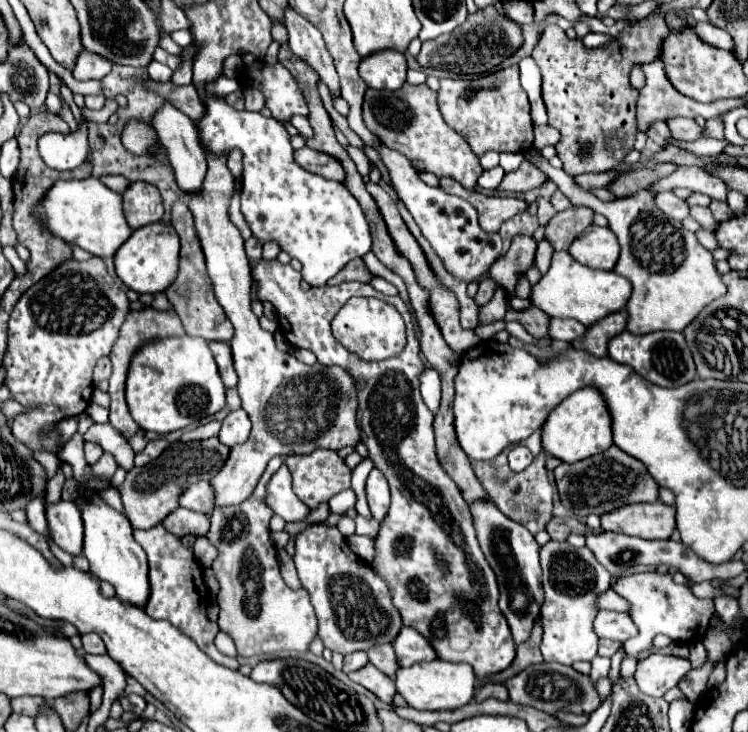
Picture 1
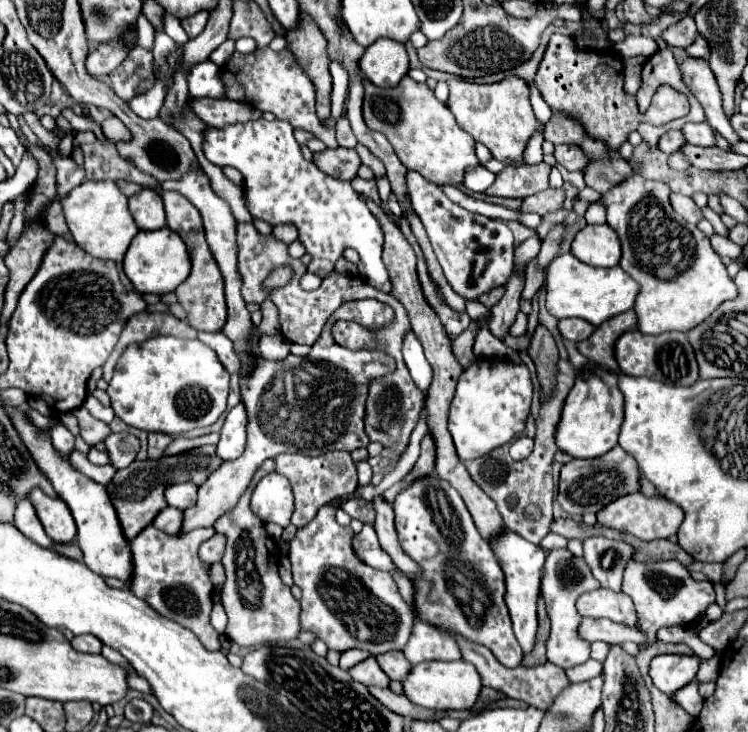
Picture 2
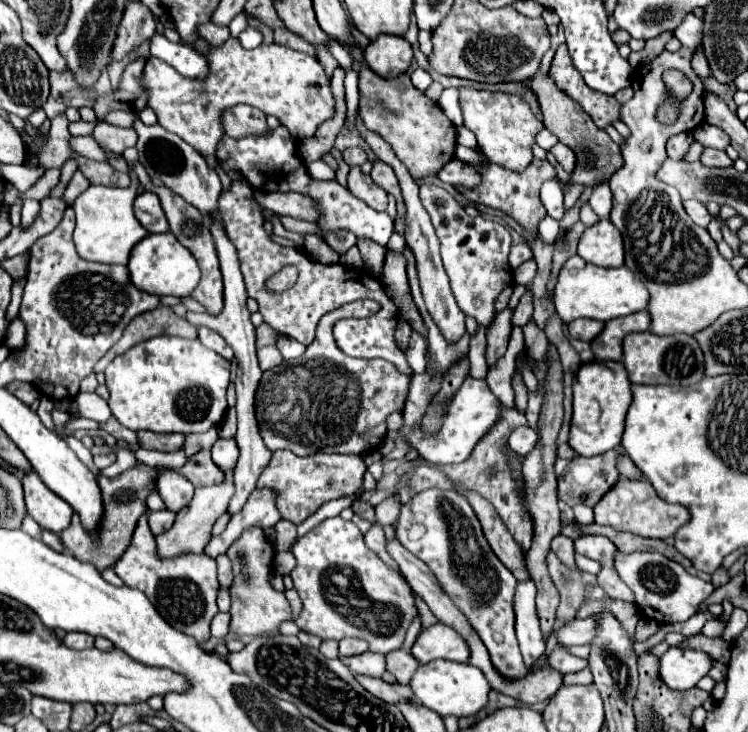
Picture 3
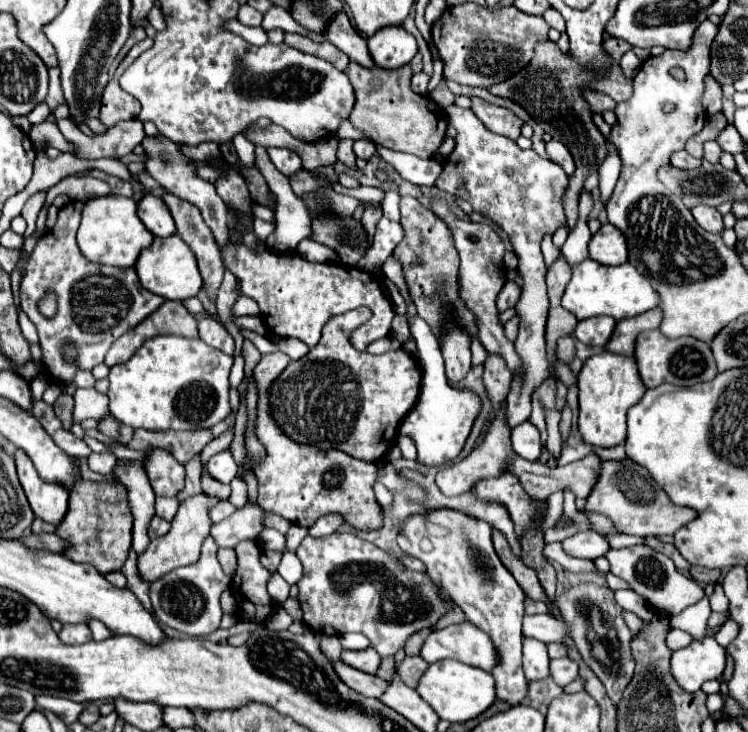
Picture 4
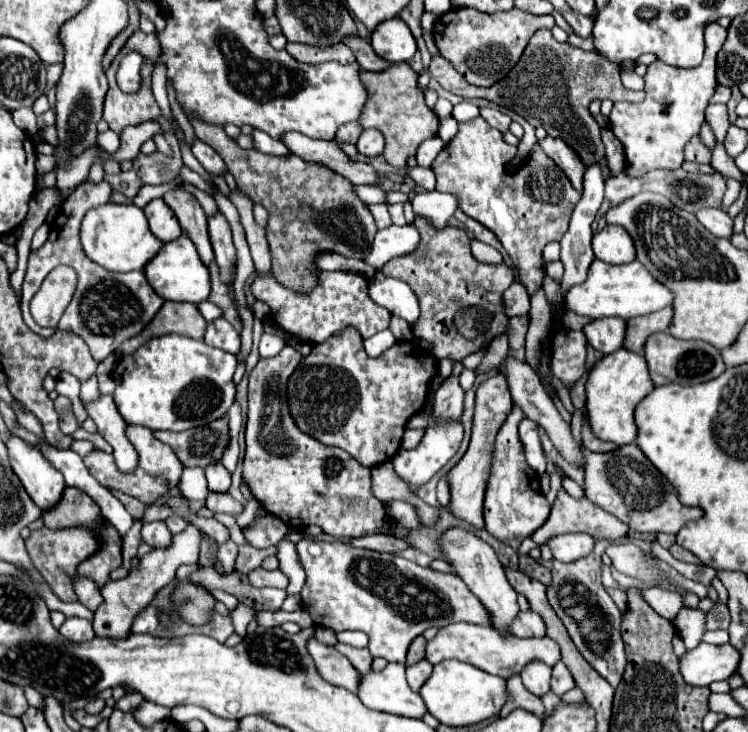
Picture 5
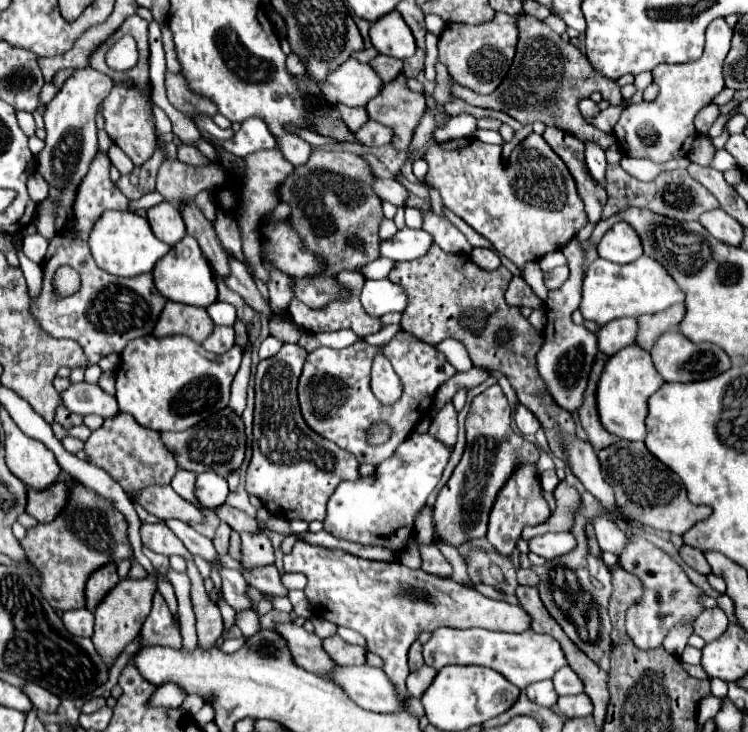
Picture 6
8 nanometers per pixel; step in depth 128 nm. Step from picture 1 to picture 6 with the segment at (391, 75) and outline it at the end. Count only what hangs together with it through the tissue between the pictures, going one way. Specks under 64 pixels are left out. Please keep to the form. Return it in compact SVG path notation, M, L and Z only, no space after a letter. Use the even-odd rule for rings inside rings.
M392 10L388 16L382 16L380 22L372 24L370 40L372 40L372 46L380 54L394 56L400 60L406 60L406 58L414 56L414 52L416 52L414 36L412 36L410 28L406 26L406 22L402 20L400 12L396 12L396 10Z

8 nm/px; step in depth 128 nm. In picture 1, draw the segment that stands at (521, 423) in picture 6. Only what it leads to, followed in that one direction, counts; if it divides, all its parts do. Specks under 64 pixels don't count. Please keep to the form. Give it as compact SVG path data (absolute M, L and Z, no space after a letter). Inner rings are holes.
M514 446L508 454L508 462L512 472L522 472L524 468L528 468L532 464L534 456L530 454L530 450L526 446Z

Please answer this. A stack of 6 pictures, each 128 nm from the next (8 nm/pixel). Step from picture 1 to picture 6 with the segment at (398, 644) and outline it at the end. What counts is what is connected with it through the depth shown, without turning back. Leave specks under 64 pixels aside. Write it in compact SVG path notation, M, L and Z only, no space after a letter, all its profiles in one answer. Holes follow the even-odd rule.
M438 628L432 632L432 638L424 644L422 654L424 662L436 670L448 664L486 666L506 676L518 688L526 688L526 684L530 682L552 678L562 666L566 666L566 658L560 650L560 644L552 636L538 634L534 630L522 634L504 634L484 628Z

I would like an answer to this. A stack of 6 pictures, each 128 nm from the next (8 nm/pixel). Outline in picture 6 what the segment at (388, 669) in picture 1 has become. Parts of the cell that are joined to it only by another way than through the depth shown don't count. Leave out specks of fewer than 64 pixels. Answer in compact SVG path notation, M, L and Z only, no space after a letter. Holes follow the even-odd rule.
M426 664L420 670L410 672L410 676L406 680L406 688L408 688L410 696L420 698L424 694L424 690L432 684L432 678L434 676L436 676L436 670L432 666L426 666Z

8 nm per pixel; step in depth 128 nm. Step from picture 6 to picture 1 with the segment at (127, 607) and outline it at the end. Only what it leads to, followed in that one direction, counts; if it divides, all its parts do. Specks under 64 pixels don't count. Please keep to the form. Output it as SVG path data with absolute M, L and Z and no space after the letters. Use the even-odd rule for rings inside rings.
M206 148L204 156L208 162L208 172L198 192L188 194L188 208L194 216L194 228L206 258L208 276L214 284L216 300L234 326L230 346L238 374L238 394L242 408L252 420L248 440L230 450L228 464L224 464L220 474L212 478L216 506L224 506L240 504L252 494L270 458L308 454L316 448L340 450L344 446L354 446L360 436L354 404L356 392L348 372L336 366L306 366L292 354L278 350L273 334L260 328L258 318L252 312L252 274L244 254L244 240L228 216L228 206L234 194L234 176L226 166L228 156L208 152ZM350 298L334 316L332 334L336 334L340 344L364 360L384 360L388 356L396 356L406 344L402 316L394 306L376 298Z

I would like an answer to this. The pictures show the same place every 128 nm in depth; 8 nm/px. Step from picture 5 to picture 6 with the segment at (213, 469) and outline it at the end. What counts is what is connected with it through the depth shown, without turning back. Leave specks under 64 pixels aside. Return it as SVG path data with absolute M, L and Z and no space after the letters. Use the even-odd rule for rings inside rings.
M208 470L198 474L196 480L196 496L206 508L216 508L226 502L228 496L228 482L224 476Z

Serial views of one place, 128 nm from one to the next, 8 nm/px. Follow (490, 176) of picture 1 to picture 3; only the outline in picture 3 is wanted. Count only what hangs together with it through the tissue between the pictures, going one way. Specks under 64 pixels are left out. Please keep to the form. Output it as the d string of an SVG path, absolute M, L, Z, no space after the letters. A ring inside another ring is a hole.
M454 158L452 164L448 164L448 168L444 168L444 172L440 172L438 178L446 184L464 186L464 188L476 188L482 182L480 172L472 164L460 162L458 158Z

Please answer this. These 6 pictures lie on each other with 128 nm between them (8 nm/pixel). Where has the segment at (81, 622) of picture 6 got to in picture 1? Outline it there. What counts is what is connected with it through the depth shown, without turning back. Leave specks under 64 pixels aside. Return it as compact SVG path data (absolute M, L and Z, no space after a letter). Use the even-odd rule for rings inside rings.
M84 634L82 644L88 654L106 654L106 646L98 634Z

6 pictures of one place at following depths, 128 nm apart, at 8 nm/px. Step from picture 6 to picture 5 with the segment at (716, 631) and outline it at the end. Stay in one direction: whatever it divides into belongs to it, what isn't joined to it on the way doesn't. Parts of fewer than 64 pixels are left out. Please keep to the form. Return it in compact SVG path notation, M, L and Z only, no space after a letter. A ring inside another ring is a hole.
M714 604L714 608L706 616L706 628L708 630L718 630L718 628L728 628L730 624L730 612L726 604Z

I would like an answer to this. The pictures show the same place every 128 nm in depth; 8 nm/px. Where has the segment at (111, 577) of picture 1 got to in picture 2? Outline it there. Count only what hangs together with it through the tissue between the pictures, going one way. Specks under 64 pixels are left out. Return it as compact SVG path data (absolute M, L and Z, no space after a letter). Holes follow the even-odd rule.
M6 406L6 412L12 418L14 428L18 430L20 438L24 440L24 444L32 452L32 458L36 460L36 464L40 466L40 470L50 478L50 482L54 484L54 490L58 492L58 496L64 502L68 502L68 508L72 510L72 516L74 516L76 526L78 526L78 538L76 538L76 542L78 542L78 546L84 552L84 564L92 572L96 572L100 576L112 576L112 578L122 580L126 586L130 586L132 576L134 576L132 548L130 548L128 538L124 536L122 524L120 524L118 514L116 514L116 510L114 510L114 506L110 502L110 496L108 496L106 488L100 486L100 484L96 484L94 480L82 476L80 472L76 472L70 466L68 458L60 458L54 452L54 448L52 448L50 436L48 434L40 434L38 436L38 428L32 426L22 412L18 412L16 408L10 408L10 406Z

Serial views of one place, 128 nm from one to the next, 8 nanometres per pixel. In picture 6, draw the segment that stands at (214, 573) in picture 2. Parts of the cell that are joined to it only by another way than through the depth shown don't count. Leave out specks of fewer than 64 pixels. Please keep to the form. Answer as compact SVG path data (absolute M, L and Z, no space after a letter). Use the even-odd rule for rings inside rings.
M220 524L218 526L218 530L216 530L216 536L214 536L214 546L216 546L216 550L220 552L220 556L226 556L228 554L228 546L230 546L230 532L232 532L232 528L228 526L228 524Z

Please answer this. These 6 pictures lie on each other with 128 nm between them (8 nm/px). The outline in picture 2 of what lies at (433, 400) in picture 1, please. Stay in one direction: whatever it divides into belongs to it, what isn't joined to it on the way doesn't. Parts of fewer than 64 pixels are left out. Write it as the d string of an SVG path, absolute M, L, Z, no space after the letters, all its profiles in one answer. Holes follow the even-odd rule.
M410 332L404 340L404 348L402 348L402 354L404 354L404 362L412 374L412 380L416 382L416 386L422 390L422 392L428 392L430 384L432 384L432 366L428 364L424 352L422 352L422 344L420 340Z

